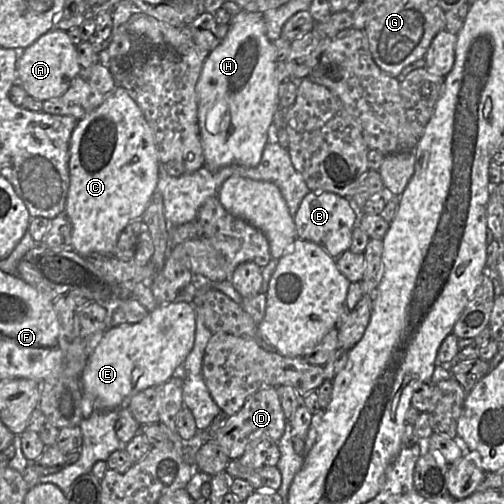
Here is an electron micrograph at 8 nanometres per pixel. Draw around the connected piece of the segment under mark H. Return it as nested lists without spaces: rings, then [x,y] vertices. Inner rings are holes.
[[[242,9],[232,16],[226,37],[209,52],[196,84],[204,166],[211,171],[234,164],[246,167],[259,165],[268,143],[268,129],[278,108],[276,65],[276,50],[273,42],[267,37],[262,13]]]

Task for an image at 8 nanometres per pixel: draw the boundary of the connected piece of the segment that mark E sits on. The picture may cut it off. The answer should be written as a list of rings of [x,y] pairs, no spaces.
[[[191,303],[158,305],[138,323],[108,327],[90,351],[81,376],[84,394],[91,398],[93,411],[127,407],[128,399],[148,387],[168,381],[194,346],[196,313]]]

